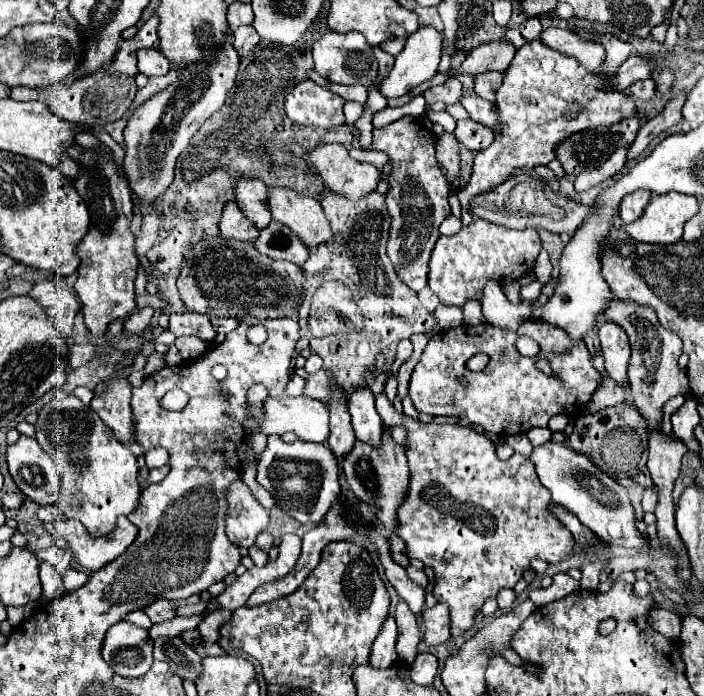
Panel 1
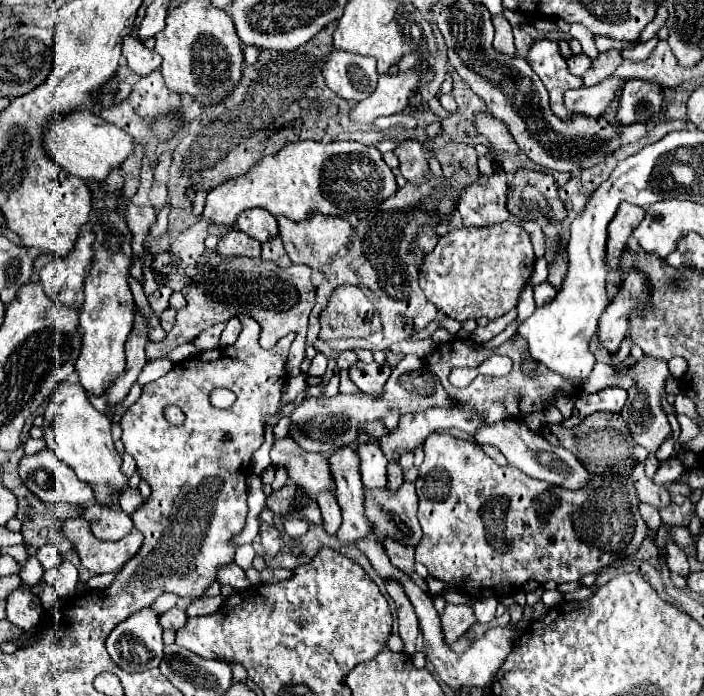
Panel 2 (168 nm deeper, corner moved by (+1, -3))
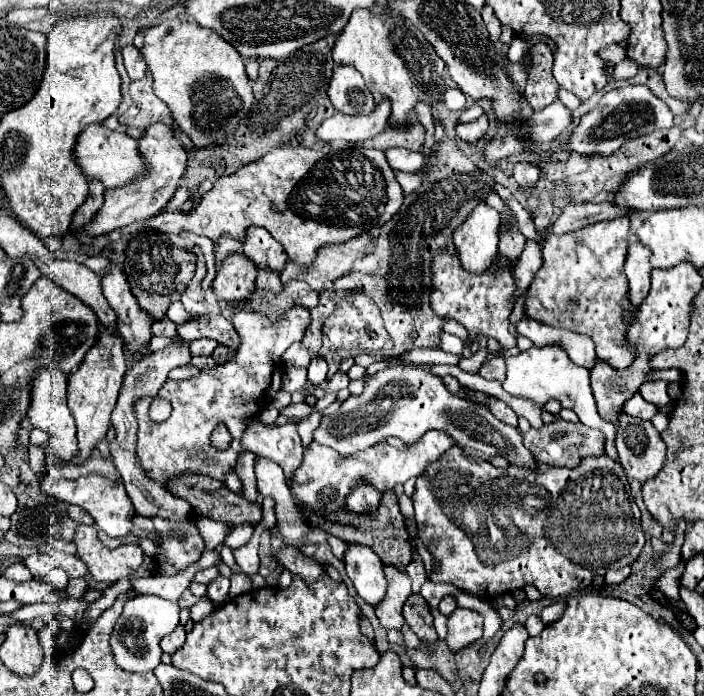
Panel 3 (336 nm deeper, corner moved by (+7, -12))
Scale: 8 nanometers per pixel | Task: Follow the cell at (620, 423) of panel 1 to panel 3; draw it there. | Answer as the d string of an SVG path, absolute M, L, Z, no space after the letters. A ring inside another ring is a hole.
M557 418L551 424L543 424L541 428L531 428L525 436L523 436L523 444L535 454L535 458L547 466L569 466L575 468L581 460L585 460L587 456L603 456L605 452L605 436L601 430L593 430L581 422L571 424L565 422L561 418Z

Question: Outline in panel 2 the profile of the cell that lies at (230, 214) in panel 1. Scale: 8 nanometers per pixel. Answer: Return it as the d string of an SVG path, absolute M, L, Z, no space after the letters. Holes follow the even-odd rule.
M231 229L217 245L217 253L223 259L231 257L261 257L261 243L243 235L243 231Z

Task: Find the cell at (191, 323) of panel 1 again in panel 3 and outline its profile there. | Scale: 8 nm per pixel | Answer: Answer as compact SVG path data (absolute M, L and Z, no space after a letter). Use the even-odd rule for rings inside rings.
M163 316L161 320L153 322L153 336L177 336L177 328L175 322L171 322L167 316Z

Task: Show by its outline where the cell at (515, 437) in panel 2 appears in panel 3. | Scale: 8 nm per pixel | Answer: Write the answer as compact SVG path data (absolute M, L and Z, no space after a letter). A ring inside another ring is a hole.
M397 366L371 376L361 396L349 396L335 414L321 418L319 428L313 432L313 442L317 440L317 444L335 448L341 456L349 456L383 442L387 436L397 436L405 444L413 444L427 430L447 432L457 446L467 446L487 456L505 456L511 466L523 466L529 470L539 466L533 452L525 448L523 436L517 428L501 424L487 408L449 394L439 376L411 366Z

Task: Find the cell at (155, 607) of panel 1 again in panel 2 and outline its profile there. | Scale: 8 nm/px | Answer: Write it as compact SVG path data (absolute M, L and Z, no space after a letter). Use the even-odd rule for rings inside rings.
M173 607L173 609L169 609L167 613L163 613L163 615L161 615L159 623L161 623L161 627L163 627L163 629L179 631L179 629L187 623L187 615L185 615L185 611L183 611L183 609Z

